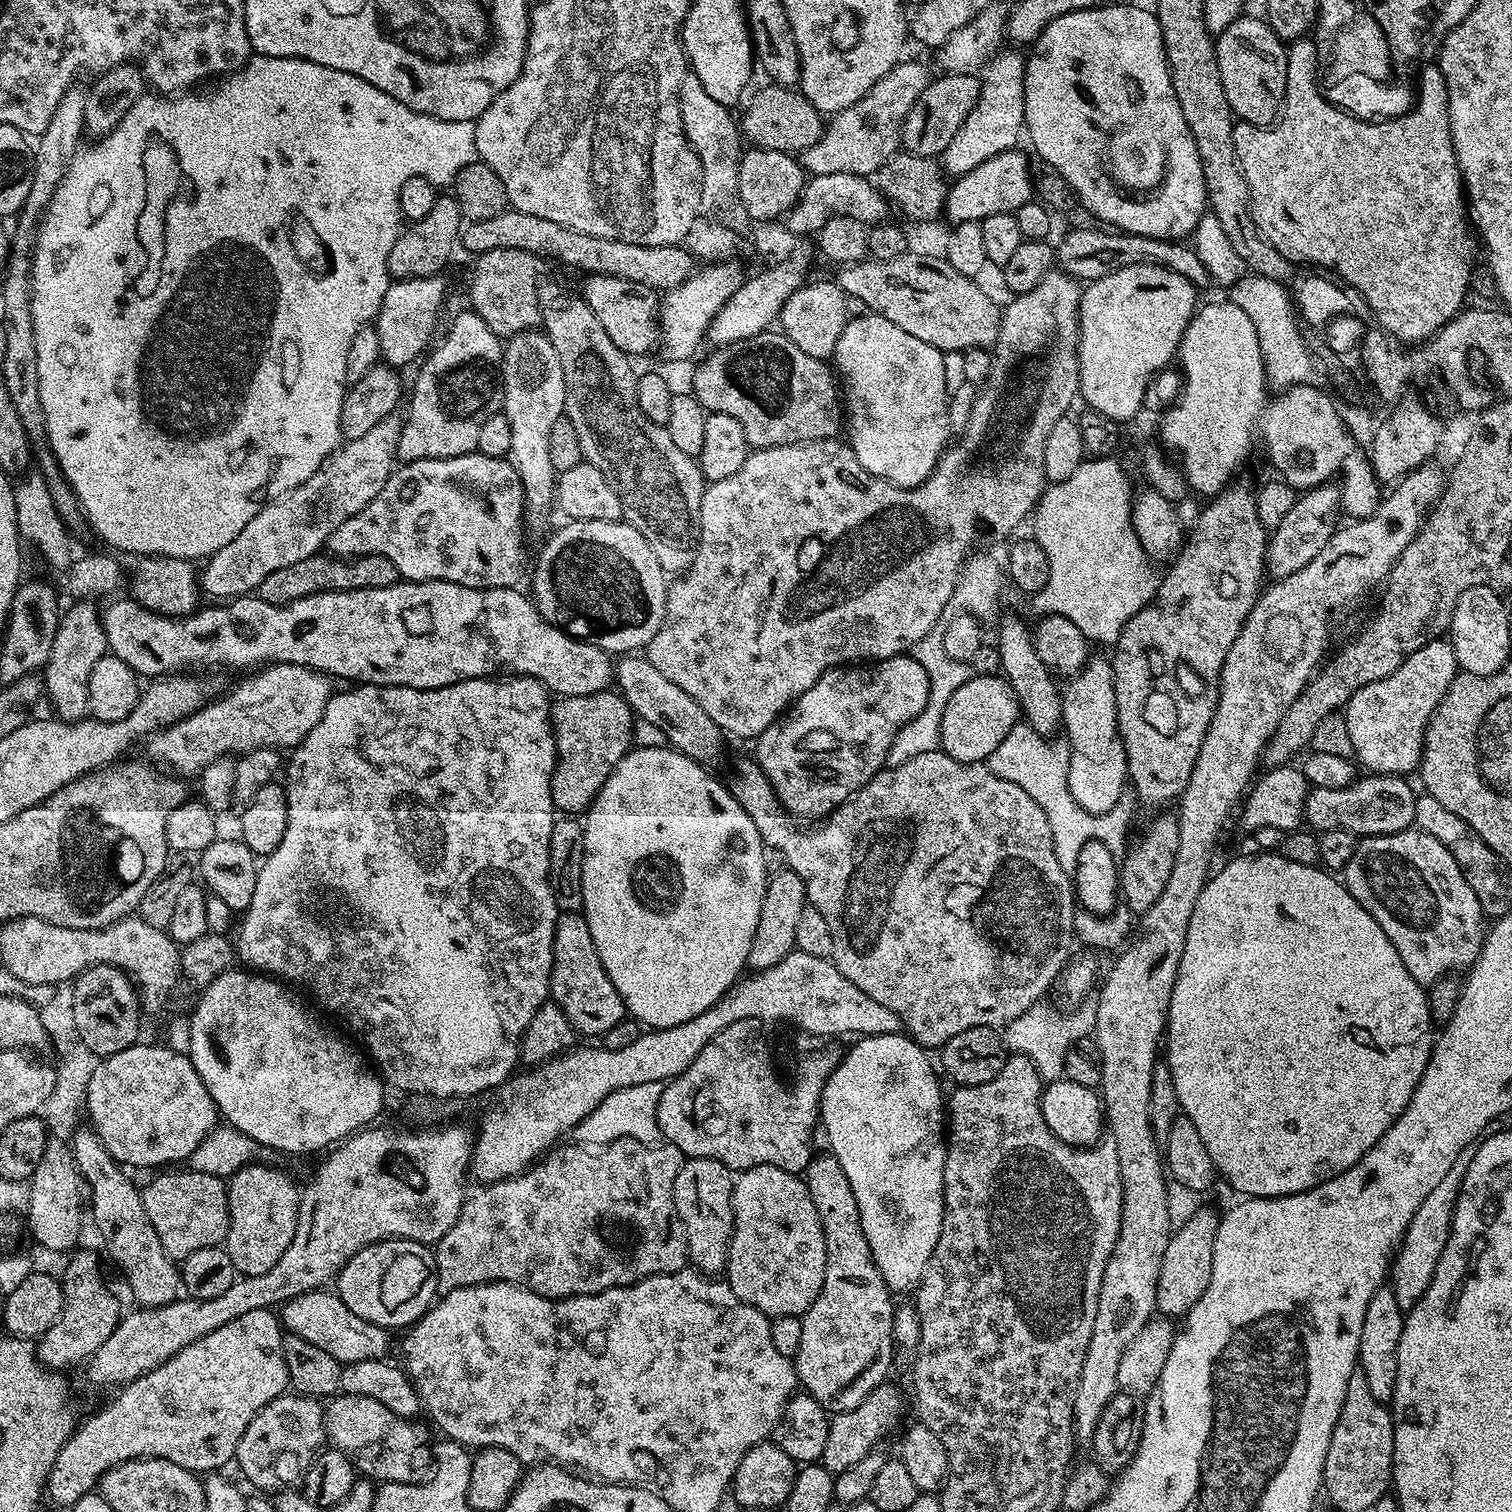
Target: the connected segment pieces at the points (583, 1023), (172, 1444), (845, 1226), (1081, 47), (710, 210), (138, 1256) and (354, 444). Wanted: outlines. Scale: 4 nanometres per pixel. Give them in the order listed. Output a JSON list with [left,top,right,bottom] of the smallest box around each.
[[548,912,626,1037],[47,1309,289,1510],[794,1154,895,1412],[1024,4,1208,242],[680,73,753,238],[70,1127,181,1308],[199,415,401,602]]

